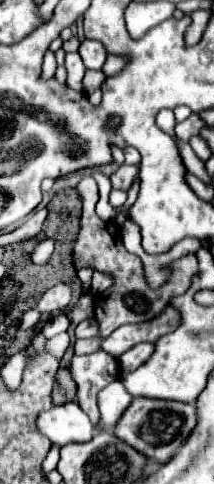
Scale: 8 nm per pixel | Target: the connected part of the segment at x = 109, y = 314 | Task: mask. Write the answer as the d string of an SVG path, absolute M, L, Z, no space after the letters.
M91 175L83 177L75 185L75 191L77 191L83 207L81 207L81 219L79 219L79 235L77 235L77 243L74 245L74 253L77 255L74 266L76 270L92 266L93 270L99 269L101 273L107 273L113 277L113 285L109 289L105 289L103 293L95 295L95 303L93 303L95 305L95 321L99 323L99 337L105 339L121 325L145 323L145 321L161 315L173 297L183 295L187 291L189 281L197 273L197 257L193 253L181 257L175 263L173 279L169 279L169 283L163 285L159 291L151 291L143 277L141 259L137 255L131 255L129 251L125 251L117 225L113 225L111 221L101 221L97 217L95 205L99 201L99 191L97 191L95 179Z

